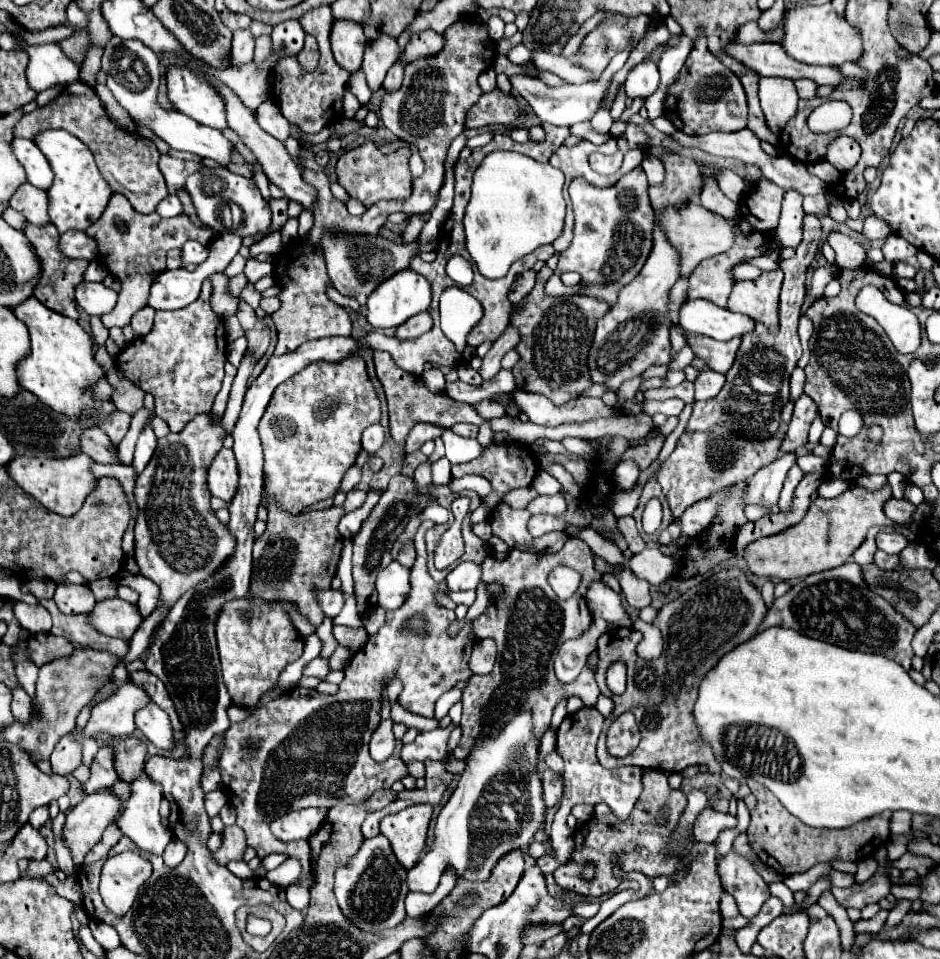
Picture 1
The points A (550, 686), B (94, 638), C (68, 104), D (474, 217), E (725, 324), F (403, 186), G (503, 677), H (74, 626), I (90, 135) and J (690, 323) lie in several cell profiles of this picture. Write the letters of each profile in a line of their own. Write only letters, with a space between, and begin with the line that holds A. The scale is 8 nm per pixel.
A G
B H
C I
D
E J
F

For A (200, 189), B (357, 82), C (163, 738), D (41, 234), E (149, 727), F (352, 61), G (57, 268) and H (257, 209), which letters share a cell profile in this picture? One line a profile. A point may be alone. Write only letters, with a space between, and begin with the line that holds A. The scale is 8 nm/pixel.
A H
B
C E
D G
F

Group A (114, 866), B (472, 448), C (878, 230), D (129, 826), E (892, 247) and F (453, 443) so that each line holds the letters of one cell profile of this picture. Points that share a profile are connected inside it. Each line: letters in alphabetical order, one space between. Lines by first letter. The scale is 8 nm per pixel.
A
B F
C
D
E

